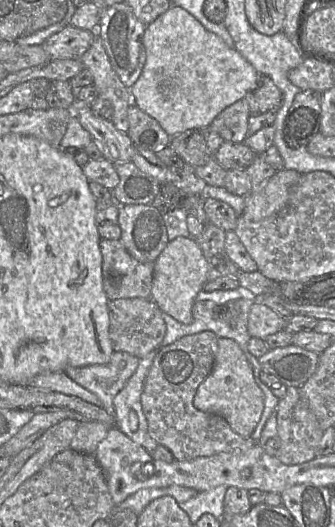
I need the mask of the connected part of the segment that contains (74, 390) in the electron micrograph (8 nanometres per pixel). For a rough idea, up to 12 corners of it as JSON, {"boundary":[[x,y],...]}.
{"boundary":[[64,372],[41,373],[26,386],[75,396],[98,407],[94,393]]}

